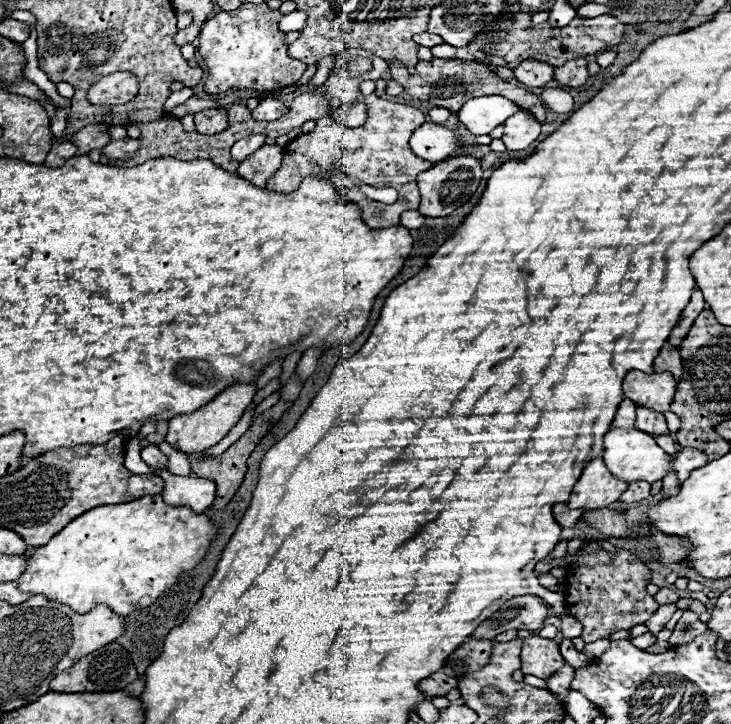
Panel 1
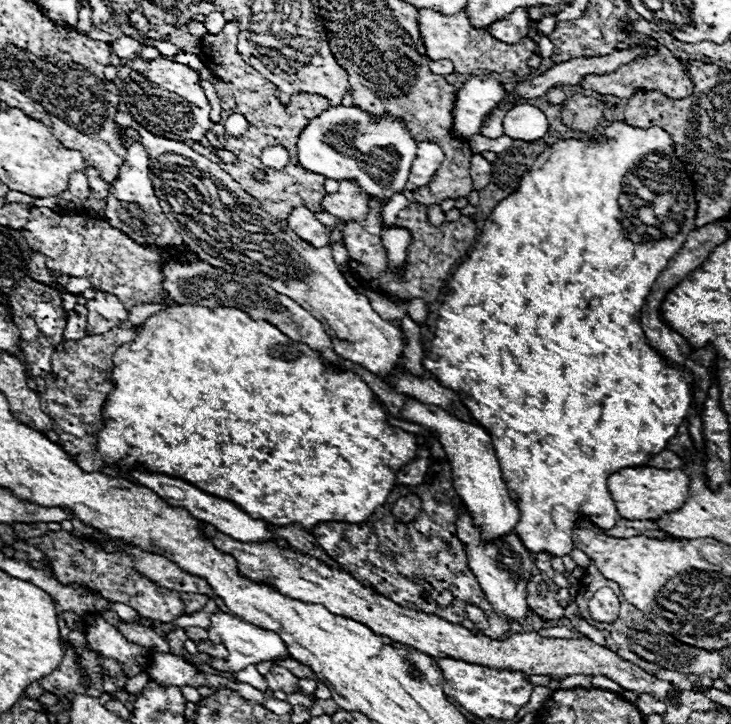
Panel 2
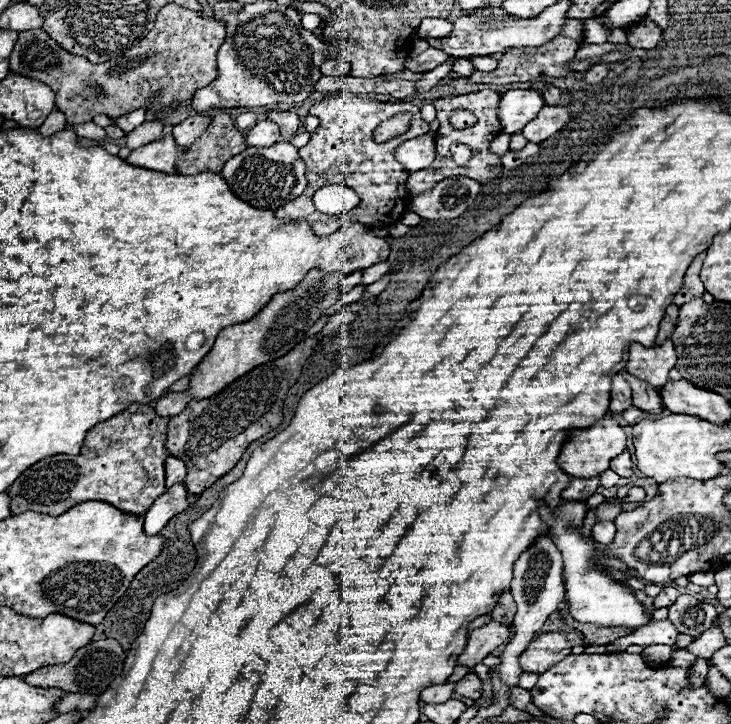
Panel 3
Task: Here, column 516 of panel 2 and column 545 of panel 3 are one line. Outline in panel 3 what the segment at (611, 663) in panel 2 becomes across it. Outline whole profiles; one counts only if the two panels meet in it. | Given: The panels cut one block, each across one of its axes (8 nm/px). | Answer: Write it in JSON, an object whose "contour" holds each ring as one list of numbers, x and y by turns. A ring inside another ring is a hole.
{"contour":[[558,632,540,634,534,638,526,650,520,654,520,666,524,672,542,674,548,666,556,666,556,662,564,660,572,650,572,644]]}

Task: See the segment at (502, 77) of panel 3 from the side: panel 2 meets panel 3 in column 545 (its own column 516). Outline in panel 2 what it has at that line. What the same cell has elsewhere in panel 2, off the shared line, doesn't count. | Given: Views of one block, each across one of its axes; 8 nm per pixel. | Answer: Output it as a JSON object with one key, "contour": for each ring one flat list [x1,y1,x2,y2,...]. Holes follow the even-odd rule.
{"contour":[[418,10,418,26,420,26,420,36,426,46,426,56,430,60,452,60,454,72,457,74,474,74,476,70,488,70,488,72,498,72,502,76,526,76,530,74,528,68,528,58,534,54,536,42,534,42,534,24,530,26,530,34,518,42,518,44,504,44,492,38,486,30,476,30,470,26,466,12,458,12,454,16,442,16,434,10]]}

